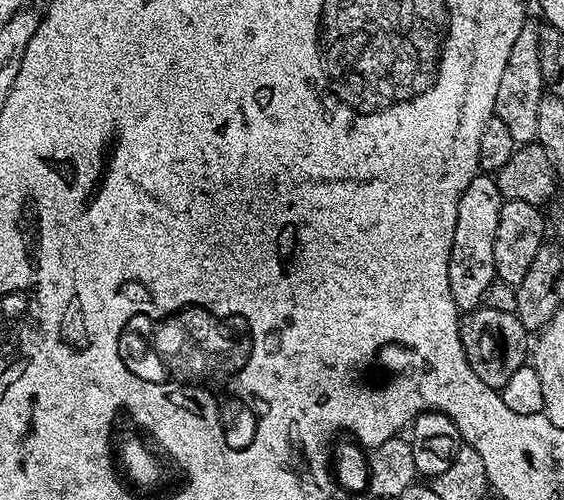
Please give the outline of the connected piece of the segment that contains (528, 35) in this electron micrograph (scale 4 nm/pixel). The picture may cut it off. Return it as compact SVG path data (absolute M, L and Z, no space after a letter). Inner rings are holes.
M524 21L517 40L513 40L513 48L509 52L509 60L505 64L505 72L501 72L501 84L497 87L494 117L508 126L516 144L531 144L537 139L537 108L541 104L545 87L541 76L541 60L539 59L540 23Z

